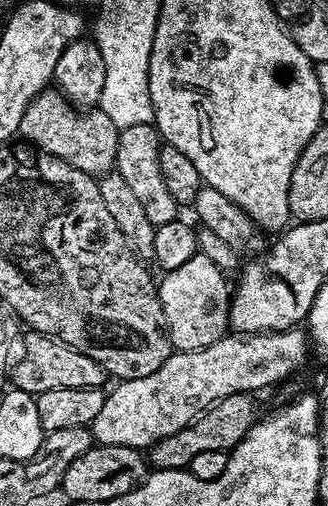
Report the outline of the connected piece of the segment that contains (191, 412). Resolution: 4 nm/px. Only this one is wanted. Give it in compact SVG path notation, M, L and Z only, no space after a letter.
M291 329L288 331L261 331L255 335L227 333L220 341L208 345L199 351L174 351L156 369L156 373L148 373L148 377L123 379L118 388L107 394L104 409L96 413L92 424L92 439L98 445L124 445L149 449L156 441L176 434L189 423L194 422L199 415L206 412L213 403L218 403L224 397L232 397L232 393L259 393L265 387L274 387L285 381L289 375L294 375L306 363L306 354L312 351L305 330Z

